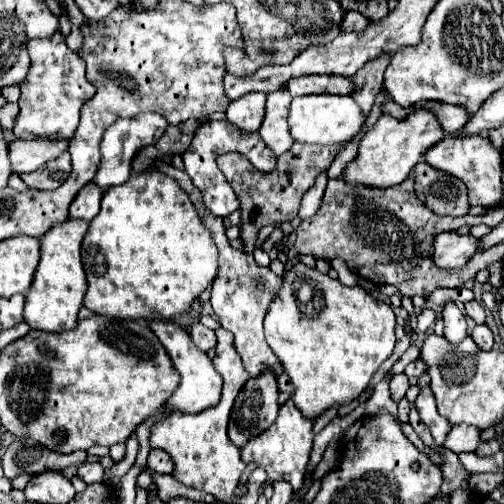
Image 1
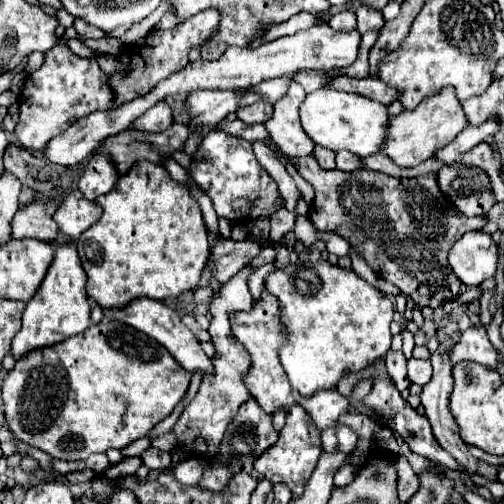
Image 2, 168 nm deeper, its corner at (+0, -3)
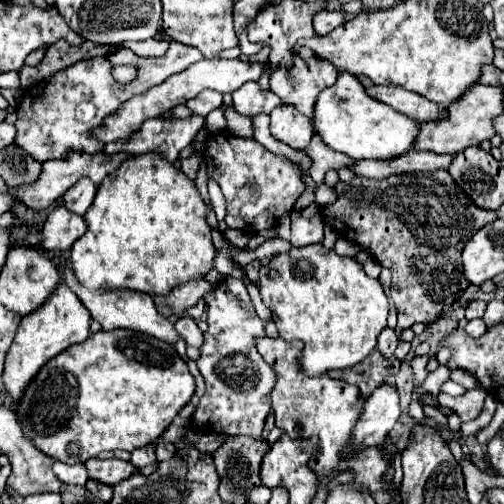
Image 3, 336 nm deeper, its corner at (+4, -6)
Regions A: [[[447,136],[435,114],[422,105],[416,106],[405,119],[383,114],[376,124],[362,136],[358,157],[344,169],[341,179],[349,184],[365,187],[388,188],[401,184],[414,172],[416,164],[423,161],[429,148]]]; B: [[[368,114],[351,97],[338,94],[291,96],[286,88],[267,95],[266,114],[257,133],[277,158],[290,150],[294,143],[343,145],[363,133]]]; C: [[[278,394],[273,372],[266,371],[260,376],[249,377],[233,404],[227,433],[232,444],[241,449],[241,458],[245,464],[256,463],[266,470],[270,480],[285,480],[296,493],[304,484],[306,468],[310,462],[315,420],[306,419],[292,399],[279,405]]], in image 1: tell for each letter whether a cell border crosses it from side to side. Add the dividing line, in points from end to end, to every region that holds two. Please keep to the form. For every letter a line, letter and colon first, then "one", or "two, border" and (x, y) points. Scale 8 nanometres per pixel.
A: one
B: two, border (293, 97), (289, 105), (287, 122), (290, 134), (295, 142)
C: two, border (281, 406), (275, 420), (258, 435), (253, 436), (241, 449)

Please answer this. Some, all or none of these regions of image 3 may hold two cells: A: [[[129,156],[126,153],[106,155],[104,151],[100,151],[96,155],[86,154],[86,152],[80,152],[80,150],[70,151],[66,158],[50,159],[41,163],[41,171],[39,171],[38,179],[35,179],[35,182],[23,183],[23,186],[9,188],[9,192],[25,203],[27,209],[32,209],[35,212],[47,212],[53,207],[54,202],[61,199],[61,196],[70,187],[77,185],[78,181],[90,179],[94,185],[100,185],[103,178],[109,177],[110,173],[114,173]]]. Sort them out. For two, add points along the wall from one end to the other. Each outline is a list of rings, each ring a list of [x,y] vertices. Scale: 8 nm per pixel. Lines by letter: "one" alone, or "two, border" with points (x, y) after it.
A: one

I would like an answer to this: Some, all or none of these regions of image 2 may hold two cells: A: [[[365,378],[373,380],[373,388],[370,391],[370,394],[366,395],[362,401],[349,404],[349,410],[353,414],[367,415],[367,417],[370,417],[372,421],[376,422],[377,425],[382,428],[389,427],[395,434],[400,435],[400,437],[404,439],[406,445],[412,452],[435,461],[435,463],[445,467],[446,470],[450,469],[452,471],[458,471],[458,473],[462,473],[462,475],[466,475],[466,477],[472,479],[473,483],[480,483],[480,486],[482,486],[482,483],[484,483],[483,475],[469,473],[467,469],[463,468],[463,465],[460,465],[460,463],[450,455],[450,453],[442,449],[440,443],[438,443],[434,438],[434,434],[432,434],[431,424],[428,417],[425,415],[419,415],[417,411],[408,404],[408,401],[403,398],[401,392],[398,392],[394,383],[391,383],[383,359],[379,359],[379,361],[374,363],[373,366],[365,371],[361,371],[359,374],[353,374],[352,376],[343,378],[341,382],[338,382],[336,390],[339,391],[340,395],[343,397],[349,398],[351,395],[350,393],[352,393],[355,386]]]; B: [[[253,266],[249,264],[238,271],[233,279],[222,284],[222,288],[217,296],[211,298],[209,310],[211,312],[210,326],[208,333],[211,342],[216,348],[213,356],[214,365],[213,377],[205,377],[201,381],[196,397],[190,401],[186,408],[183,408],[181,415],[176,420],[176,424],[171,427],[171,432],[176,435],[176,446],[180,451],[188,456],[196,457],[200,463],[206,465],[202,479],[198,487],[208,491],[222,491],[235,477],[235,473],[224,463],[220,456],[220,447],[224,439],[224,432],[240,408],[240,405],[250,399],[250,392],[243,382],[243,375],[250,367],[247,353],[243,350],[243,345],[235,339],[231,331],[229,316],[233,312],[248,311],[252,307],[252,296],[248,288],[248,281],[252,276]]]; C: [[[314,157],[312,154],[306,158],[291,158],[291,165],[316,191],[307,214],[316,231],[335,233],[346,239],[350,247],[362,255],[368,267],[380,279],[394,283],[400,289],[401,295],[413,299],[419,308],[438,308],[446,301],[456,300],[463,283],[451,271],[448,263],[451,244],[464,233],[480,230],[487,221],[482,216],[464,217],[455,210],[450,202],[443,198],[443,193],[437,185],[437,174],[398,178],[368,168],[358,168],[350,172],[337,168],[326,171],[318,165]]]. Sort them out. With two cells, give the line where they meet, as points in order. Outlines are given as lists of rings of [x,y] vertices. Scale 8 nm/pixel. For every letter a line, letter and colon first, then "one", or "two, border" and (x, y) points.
A: one
B: one
C: one

